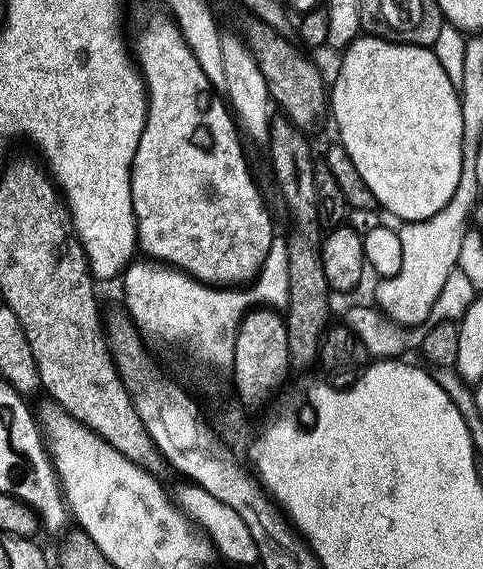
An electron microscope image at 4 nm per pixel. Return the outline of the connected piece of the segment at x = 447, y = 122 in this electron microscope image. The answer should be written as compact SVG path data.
M362 36L349 45L344 51L341 71L337 74L337 83L331 86L331 118L337 121L337 130L341 133L339 144L351 156L355 168L359 168L359 176L363 176L363 184L375 196L378 207L397 218L402 223L425 222L431 216L443 212L451 204L455 192L459 188L459 180L463 176L463 152L465 151L465 129L463 128L463 108L458 87L454 86L451 76L443 72L443 64L439 64L437 55L427 46L404 46L402 42L391 42L388 38Z

